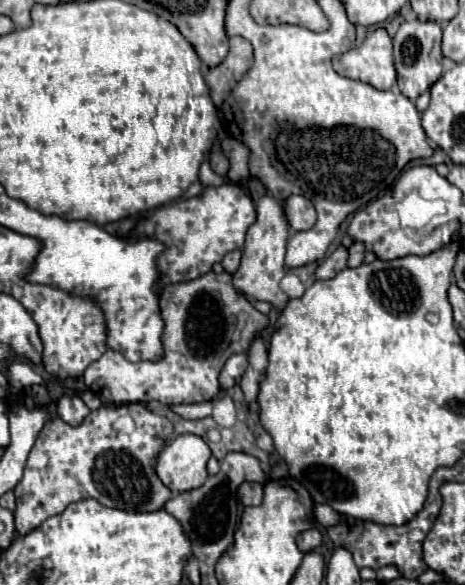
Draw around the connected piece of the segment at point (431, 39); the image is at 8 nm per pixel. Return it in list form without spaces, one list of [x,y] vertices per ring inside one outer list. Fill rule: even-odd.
[[[403,22],[399,32],[393,38],[395,46],[395,70],[397,70],[397,84],[403,96],[415,102],[423,92],[427,92],[435,80],[439,80],[443,72],[443,54],[441,54],[441,26],[437,22]]]

